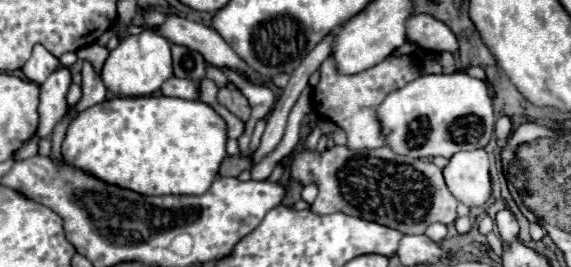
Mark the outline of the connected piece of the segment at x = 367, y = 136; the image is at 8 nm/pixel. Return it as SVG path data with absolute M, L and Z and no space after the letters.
M390 56L390 60L380 62L372 66L370 70L364 70L362 74L354 76L342 76L336 70L336 64L332 58L328 58L320 66L320 82L314 88L314 106L316 112L322 118L332 120L336 126L340 126L346 136L348 148L360 150L360 148L380 148L384 146L384 132L380 128L380 122L376 118L376 106L394 90L402 88L416 76L420 76L422 70L408 58L408 56Z

